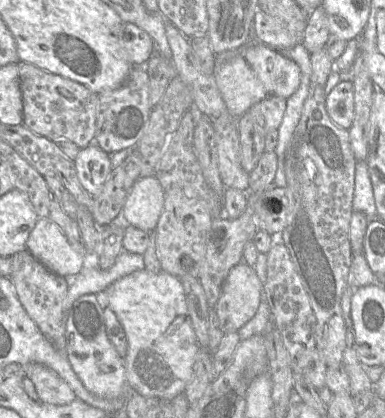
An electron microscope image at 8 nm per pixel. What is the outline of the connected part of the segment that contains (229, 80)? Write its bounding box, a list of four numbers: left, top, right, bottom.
[213,43,300,117]

